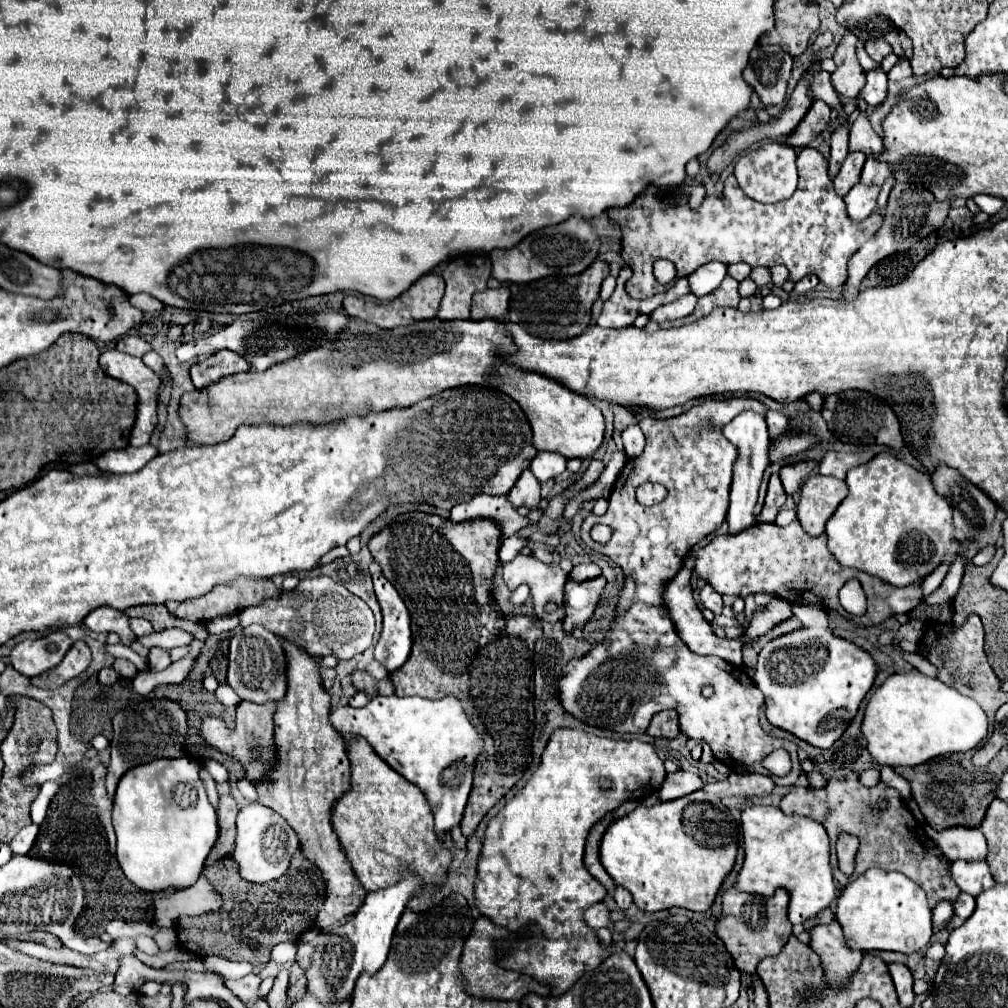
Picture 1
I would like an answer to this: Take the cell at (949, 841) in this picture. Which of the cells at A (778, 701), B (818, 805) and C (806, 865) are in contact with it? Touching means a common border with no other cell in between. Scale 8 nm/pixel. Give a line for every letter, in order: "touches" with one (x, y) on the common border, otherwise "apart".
A: apart
B: touches (936, 845)
C: apart

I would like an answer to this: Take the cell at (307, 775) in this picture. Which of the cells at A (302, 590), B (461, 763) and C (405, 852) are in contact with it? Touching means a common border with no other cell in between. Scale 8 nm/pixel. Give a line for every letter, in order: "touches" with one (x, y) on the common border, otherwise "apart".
A: touches (299, 646)
B: touches (332, 725)
C: touches (331, 823)

